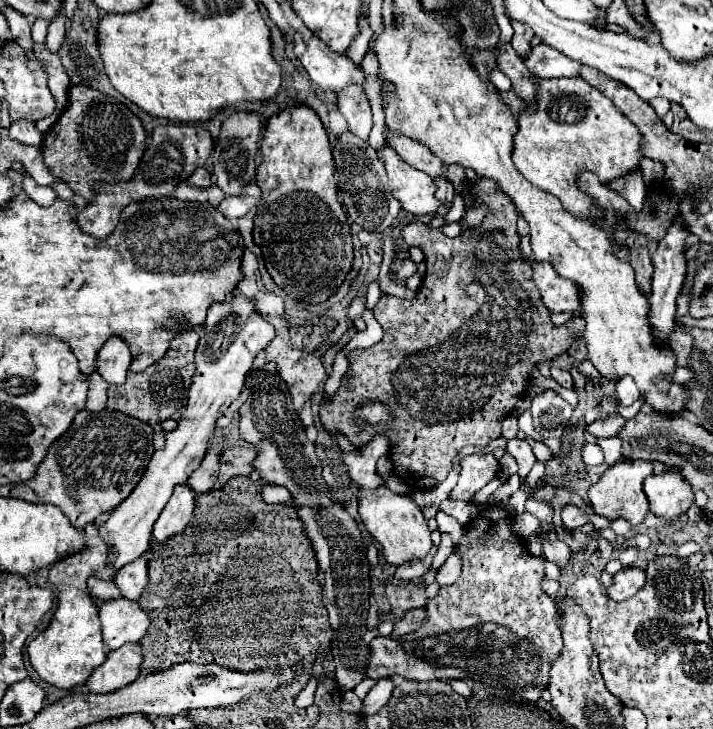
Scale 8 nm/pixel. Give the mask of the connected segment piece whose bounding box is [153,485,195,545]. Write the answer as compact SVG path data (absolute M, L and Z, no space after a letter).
M187 485L175 487L173 497L165 505L165 509L161 511L159 519L155 521L153 541L163 545L167 539L181 533L191 519L193 507L195 507L195 493L191 489L187 489Z

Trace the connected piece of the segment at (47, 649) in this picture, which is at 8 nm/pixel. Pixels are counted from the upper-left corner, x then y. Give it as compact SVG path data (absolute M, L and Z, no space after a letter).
M95 525L85 527L87 535L87 547L81 553L75 553L71 557L61 559L51 569L51 583L59 589L59 607L53 613L53 619L49 627L35 637L29 643L29 661L33 669L39 673L39 677L59 689L73 689L77 685L83 685L91 671L99 667L105 657L107 649L103 645L101 625L97 617L97 605L91 601L89 589L87 589L87 577L91 573L97 573L103 579L111 579L113 573L109 569L109 549L103 543L103 539L97 533Z

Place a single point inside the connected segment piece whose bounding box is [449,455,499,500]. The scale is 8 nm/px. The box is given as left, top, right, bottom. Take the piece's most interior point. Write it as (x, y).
(476, 470)

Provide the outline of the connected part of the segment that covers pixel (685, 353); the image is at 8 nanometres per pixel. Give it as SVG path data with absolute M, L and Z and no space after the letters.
M683 325L675 327L675 333L669 339L669 347L673 349L673 353L677 357L677 367L685 367L689 363L691 351L693 351L693 341Z

